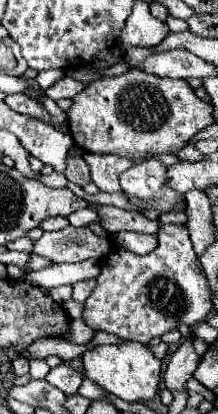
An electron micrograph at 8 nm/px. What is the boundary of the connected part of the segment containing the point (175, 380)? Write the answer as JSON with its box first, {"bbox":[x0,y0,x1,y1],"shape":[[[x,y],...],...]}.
{"bbox":[163,341,201,391],"shape":[[[183,341],[181,347],[173,353],[169,367],[163,375],[165,387],[169,391],[187,391],[187,379],[193,377],[193,371],[197,369],[201,357],[195,353],[191,341]]]}

